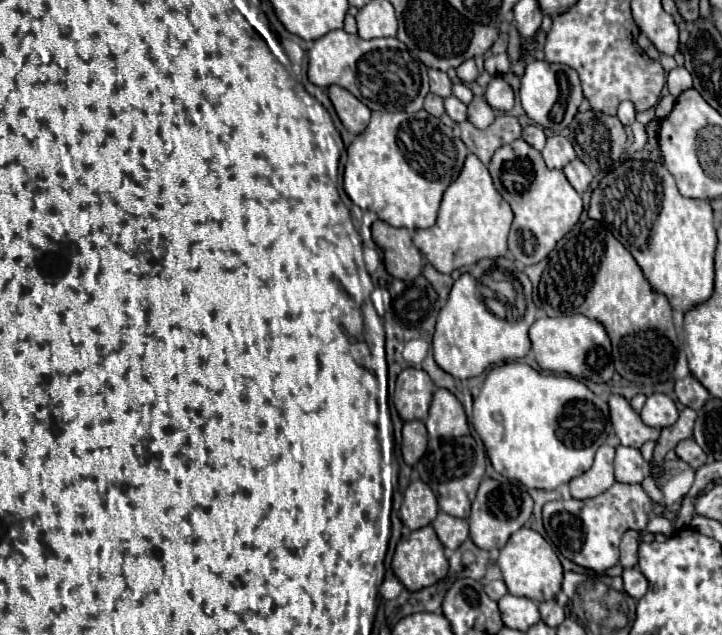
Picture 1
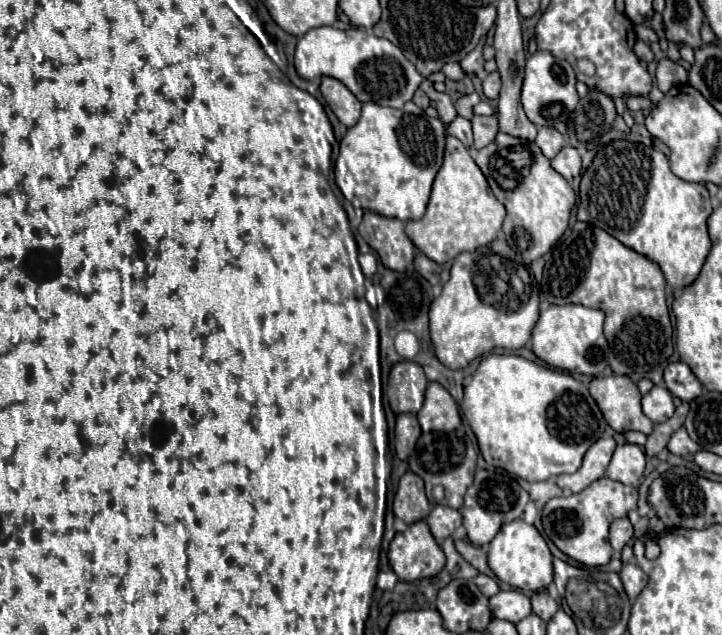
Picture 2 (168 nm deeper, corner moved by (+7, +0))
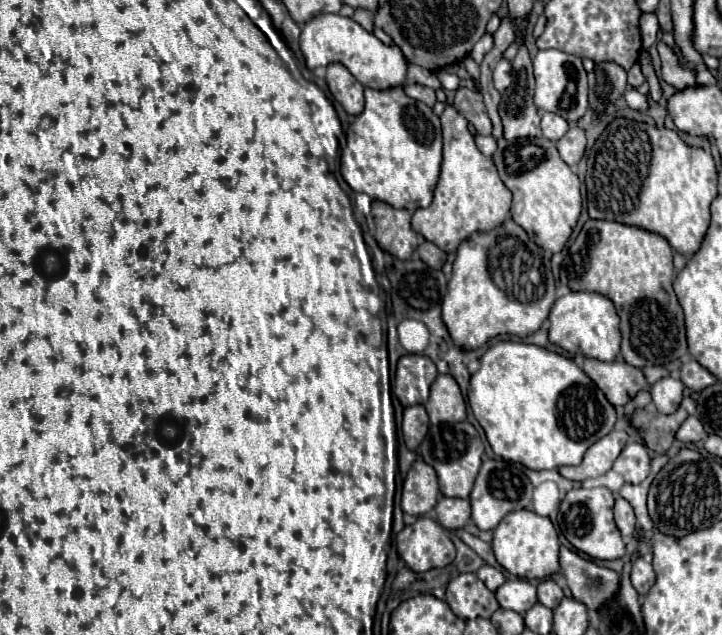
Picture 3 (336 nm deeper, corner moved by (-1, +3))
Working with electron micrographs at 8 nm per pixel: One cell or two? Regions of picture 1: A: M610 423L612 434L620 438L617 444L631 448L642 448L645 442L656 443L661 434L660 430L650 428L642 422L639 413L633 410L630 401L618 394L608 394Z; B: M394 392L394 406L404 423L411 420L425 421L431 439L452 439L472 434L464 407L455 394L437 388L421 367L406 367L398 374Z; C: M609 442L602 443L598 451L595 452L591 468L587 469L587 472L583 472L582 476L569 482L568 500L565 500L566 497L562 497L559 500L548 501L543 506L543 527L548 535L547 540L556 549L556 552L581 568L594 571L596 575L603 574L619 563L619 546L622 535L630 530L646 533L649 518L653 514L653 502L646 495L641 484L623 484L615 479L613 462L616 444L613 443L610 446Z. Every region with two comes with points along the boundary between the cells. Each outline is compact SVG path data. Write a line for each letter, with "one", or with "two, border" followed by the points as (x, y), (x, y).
A: one
B: two, border (437, 388), (433, 392), (425, 421)
C: two, border (616, 481), (593, 497), (576, 499), (569, 496)

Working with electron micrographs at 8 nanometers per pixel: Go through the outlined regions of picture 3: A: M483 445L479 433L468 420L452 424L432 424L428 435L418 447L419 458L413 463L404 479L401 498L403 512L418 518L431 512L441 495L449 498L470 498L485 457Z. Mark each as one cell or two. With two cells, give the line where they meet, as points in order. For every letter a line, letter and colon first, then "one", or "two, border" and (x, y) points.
A: two, border (419, 456), (434, 470), (441, 494)

